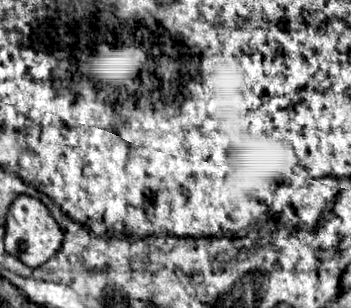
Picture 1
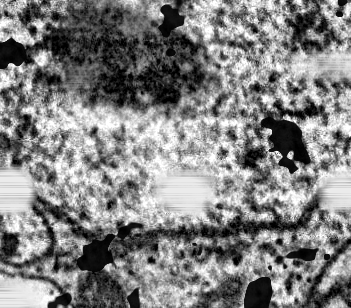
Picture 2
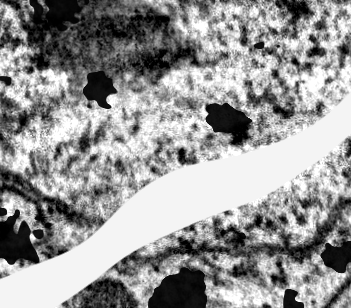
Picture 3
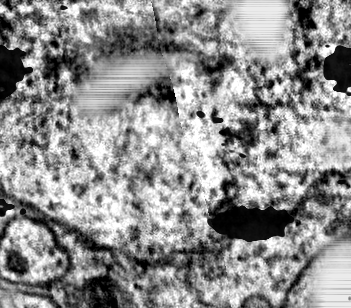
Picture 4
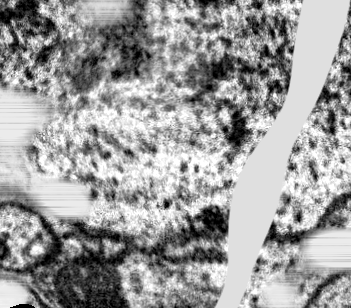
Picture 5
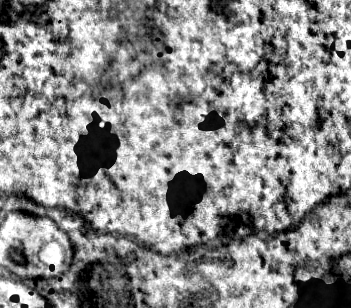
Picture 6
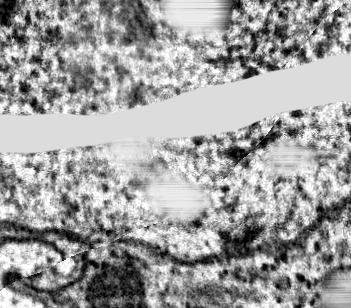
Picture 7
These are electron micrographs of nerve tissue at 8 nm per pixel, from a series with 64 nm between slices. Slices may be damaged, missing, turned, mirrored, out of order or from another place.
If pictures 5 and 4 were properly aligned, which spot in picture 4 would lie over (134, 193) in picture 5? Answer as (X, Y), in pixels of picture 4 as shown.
(152, 211)

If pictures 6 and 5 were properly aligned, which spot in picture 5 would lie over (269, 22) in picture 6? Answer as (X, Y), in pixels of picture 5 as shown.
(256, 18)

